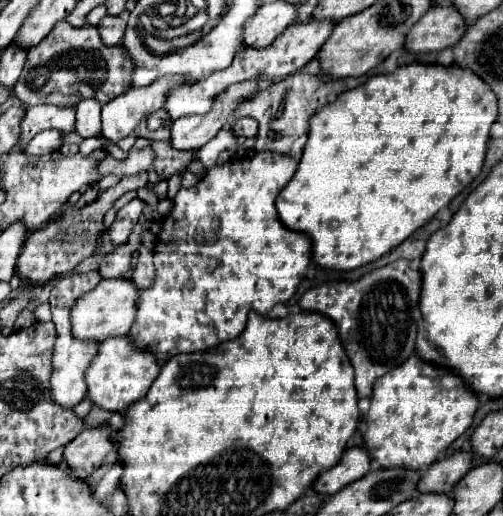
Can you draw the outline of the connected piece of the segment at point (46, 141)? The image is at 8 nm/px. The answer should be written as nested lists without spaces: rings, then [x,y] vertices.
[[[42,131],[28,143],[28,149],[22,149],[22,153],[26,153],[26,155],[52,153],[60,147],[60,137],[62,137],[62,133],[58,133],[58,131]]]

